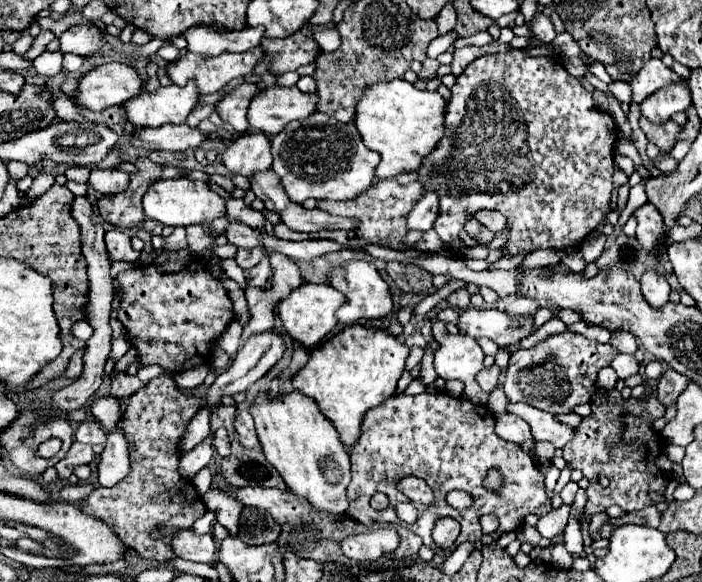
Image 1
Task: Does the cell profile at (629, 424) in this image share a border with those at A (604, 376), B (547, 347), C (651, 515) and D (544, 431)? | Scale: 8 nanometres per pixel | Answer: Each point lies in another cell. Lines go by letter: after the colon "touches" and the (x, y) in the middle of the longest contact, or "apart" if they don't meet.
A: touches (603, 389)
B: touches (593, 393)
C: touches (640, 508)
D: touches (570, 440)

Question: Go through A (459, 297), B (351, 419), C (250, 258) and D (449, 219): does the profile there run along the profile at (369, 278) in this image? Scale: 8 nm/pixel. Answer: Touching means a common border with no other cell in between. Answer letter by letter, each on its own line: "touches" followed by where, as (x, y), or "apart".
A: apart
B: touches (355, 323)
C: apart
D: apart

